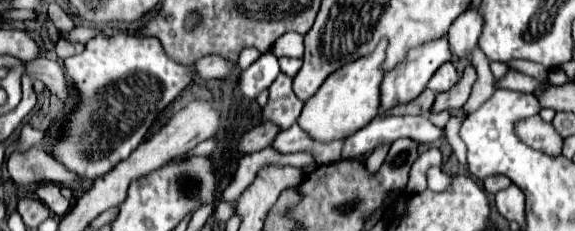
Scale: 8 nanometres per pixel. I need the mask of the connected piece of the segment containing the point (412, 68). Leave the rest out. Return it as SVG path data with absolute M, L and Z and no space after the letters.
M439 37L439 39L433 39L431 43L423 43L419 47L413 47L405 61L401 61L397 67L393 67L391 71L385 73L383 81L381 81L381 107L383 109L389 109L393 105L399 105L399 103L409 103L413 101L427 85L427 81L433 77L433 73L447 61L451 61L451 47L449 47L449 39L447 37Z

